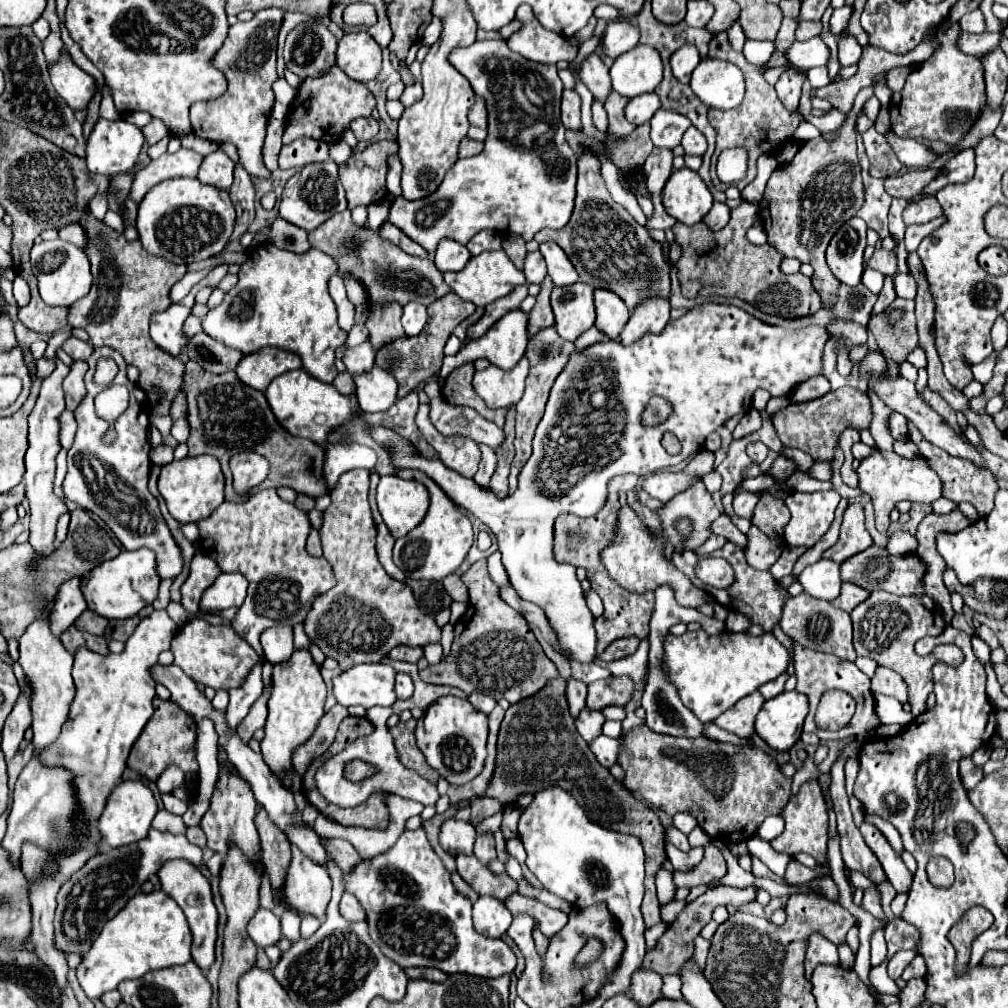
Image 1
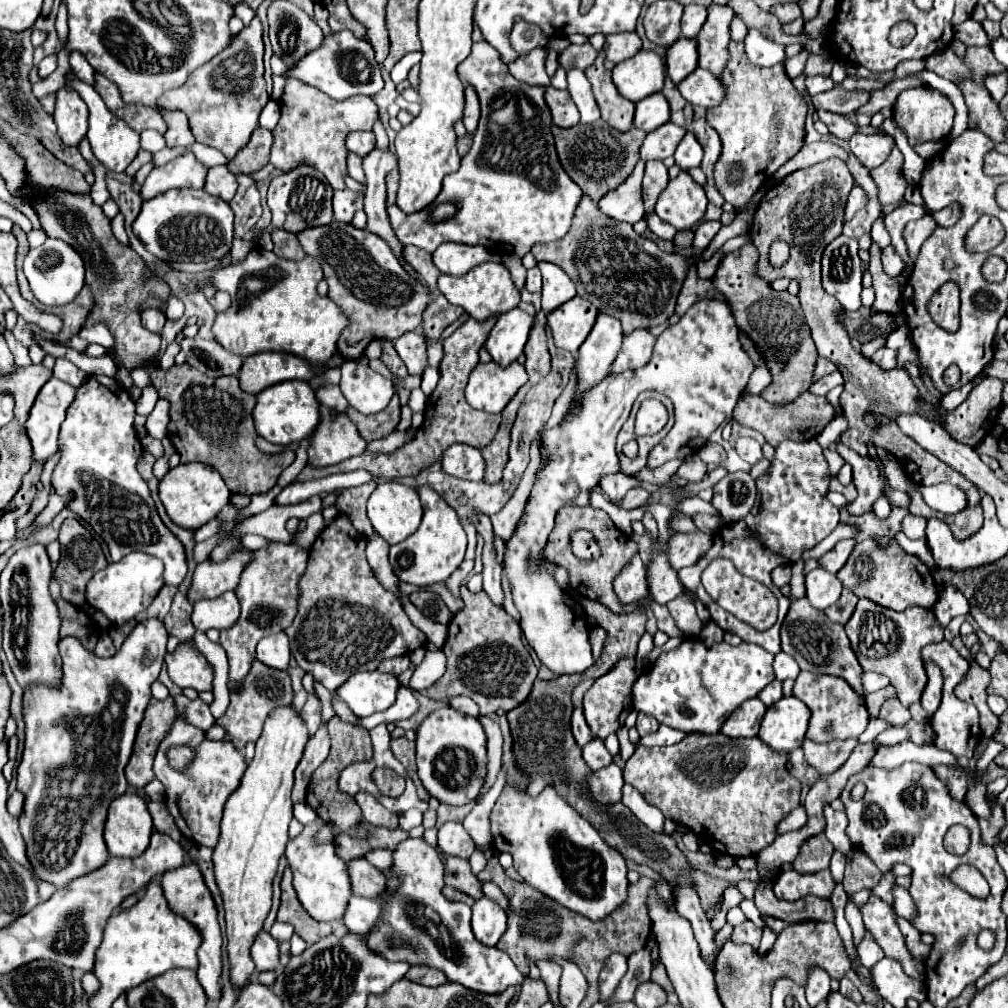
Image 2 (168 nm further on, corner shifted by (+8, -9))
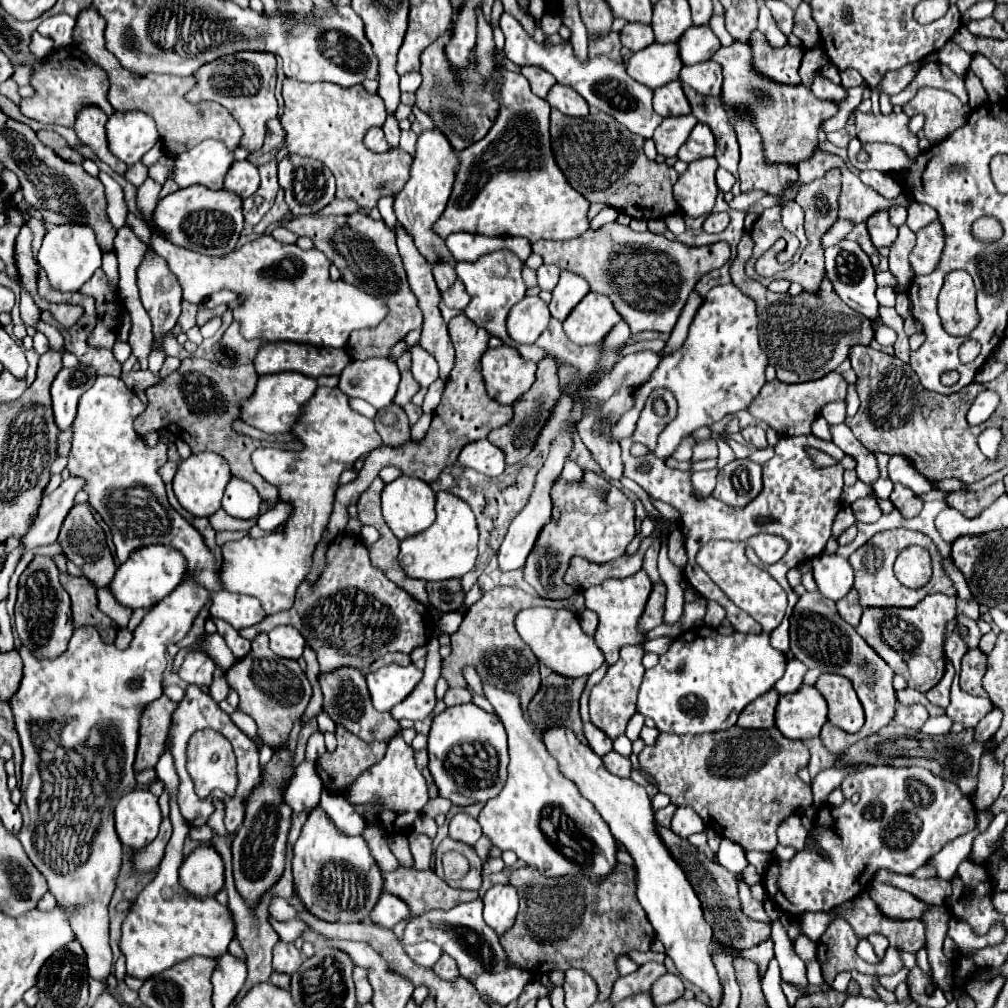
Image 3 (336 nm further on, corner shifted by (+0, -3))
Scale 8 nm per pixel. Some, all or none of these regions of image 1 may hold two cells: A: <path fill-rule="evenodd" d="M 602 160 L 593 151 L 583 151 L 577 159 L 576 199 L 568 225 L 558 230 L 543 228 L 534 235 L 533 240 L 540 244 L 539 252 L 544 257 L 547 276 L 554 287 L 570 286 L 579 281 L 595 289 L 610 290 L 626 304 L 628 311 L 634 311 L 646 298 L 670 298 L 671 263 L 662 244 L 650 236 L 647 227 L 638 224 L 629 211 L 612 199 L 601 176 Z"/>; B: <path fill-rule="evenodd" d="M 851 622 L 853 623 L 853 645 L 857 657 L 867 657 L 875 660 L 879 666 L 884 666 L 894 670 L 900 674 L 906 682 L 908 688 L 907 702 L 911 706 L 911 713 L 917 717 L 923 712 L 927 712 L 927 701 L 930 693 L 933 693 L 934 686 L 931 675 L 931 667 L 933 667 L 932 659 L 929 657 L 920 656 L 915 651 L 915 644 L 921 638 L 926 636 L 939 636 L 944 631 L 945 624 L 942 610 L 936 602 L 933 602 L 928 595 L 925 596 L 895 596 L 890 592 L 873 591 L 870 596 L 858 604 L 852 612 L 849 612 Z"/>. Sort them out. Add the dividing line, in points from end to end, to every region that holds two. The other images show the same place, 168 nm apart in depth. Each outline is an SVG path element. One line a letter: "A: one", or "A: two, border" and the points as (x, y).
A: two, border (540, 244), (544, 241), (553, 241), (566, 254), (579, 280)
B: one

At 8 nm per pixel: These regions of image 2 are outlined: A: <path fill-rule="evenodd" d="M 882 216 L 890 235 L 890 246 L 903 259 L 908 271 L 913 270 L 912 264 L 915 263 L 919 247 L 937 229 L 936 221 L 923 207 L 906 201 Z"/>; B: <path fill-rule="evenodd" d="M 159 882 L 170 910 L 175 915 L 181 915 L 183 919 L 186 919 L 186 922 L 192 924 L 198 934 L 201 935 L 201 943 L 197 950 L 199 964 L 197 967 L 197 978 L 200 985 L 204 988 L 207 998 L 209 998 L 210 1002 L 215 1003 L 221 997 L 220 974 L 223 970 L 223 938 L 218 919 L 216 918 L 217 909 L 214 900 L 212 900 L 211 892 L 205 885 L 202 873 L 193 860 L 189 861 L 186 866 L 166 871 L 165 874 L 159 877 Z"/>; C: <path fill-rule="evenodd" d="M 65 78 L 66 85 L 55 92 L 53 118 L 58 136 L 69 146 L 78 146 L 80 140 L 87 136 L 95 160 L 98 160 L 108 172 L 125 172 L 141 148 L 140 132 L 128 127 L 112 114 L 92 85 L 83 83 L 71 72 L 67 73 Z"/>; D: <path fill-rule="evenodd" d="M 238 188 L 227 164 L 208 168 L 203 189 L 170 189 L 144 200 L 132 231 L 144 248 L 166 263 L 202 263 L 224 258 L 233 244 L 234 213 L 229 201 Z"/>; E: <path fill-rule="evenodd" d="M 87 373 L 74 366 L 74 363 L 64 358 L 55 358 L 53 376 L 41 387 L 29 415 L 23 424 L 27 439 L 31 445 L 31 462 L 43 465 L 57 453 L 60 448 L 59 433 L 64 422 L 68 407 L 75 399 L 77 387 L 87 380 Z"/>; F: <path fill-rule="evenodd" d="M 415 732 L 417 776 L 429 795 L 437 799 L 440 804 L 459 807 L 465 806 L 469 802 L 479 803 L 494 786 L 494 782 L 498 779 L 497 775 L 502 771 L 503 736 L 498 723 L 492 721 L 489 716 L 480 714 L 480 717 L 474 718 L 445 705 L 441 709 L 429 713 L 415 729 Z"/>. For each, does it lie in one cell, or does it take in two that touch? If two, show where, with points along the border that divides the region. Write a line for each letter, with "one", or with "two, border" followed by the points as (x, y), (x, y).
A: two, border (927, 213), (917, 219), (910, 220), (903, 227), (902, 236), (910, 260), (909, 265)
B: one
C: two, border (66, 85), (78, 93), (87, 107), (87, 135)
D: two, border (203, 190), (216, 196), (228, 202)
E: two, border (52, 376), (64, 381), (76, 388)
F: two, border (478, 718), (486, 738), (486, 772), (474, 802)

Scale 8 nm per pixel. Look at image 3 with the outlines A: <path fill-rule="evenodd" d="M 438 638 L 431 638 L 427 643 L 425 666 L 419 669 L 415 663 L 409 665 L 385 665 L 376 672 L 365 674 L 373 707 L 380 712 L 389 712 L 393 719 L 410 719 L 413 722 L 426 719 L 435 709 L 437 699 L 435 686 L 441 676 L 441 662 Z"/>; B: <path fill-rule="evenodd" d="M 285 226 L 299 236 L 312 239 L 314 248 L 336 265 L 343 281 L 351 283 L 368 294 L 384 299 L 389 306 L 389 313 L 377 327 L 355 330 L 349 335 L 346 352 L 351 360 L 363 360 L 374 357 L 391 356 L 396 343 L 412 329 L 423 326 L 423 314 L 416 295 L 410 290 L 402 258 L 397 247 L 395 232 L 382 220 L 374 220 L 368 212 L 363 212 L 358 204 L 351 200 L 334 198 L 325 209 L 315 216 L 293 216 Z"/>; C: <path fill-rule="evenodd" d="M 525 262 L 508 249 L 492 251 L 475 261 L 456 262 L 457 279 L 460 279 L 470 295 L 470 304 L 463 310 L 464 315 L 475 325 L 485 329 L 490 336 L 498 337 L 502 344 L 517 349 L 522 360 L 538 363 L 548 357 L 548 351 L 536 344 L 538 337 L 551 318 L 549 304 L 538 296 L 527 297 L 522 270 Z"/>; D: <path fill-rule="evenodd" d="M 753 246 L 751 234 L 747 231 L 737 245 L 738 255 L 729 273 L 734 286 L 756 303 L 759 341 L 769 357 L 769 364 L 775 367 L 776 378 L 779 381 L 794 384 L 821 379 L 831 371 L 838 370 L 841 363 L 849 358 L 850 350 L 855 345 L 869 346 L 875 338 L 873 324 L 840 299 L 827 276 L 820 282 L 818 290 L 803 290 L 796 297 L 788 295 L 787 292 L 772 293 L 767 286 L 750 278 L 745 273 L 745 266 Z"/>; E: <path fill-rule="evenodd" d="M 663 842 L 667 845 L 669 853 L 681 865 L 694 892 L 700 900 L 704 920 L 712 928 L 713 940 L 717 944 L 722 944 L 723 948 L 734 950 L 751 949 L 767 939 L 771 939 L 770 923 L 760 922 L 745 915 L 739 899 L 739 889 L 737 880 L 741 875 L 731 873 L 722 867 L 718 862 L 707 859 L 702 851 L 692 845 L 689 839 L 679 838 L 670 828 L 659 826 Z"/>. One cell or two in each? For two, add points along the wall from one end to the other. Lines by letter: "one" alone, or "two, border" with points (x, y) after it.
A: two, border (423, 669), (421, 679), (411, 693), (388, 711)
B: two, border (361, 211), (349, 214), (316, 215)
C: two, border (524, 295), (509, 310), (506, 317), (506, 330), (517, 342), (535, 342)
D: one
E: one

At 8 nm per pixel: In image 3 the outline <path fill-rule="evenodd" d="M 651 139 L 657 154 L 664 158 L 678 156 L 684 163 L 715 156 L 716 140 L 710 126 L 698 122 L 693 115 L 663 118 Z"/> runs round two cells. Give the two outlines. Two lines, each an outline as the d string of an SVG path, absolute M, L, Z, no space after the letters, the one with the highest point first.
M691 114L663 118L662 123L656 127L651 137L654 140L657 154L663 155L664 158L676 156L698 123Z
M699 122L694 126L686 143L680 147L678 160L684 163L693 163L697 159L715 156L716 140L710 126L705 122Z

